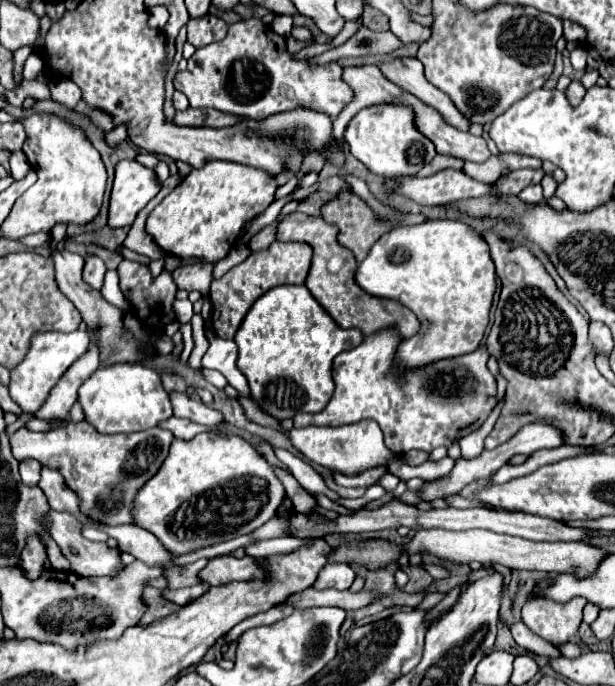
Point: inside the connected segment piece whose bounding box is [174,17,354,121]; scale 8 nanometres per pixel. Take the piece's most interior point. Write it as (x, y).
(250, 73)

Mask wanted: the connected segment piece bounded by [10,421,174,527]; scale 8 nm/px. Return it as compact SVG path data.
M70 421L68 425L50 429L46 433L34 433L22 427L10 437L10 443L18 461L38 459L42 465L58 469L66 479L66 485L80 499L80 511L84 511L84 515L102 525L116 527L136 525L132 517L134 497L144 483L158 473L168 455L172 439L172 433L162 427L126 435L100 435L88 421Z

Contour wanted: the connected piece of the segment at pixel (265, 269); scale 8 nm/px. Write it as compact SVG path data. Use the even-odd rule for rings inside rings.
M274 241L268 249L252 253L244 263L232 267L226 275L212 281L210 287L210 301L212 301L212 329L216 335L224 339L232 339L238 331L244 315L252 307L252 303L264 295L268 289L278 285L302 285L308 269L310 269L312 247L306 243L282 243Z

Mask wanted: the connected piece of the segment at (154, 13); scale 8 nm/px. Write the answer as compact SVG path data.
M152 7L150 9L150 27L164 27L169 19L169 13L166 11L166 7Z

